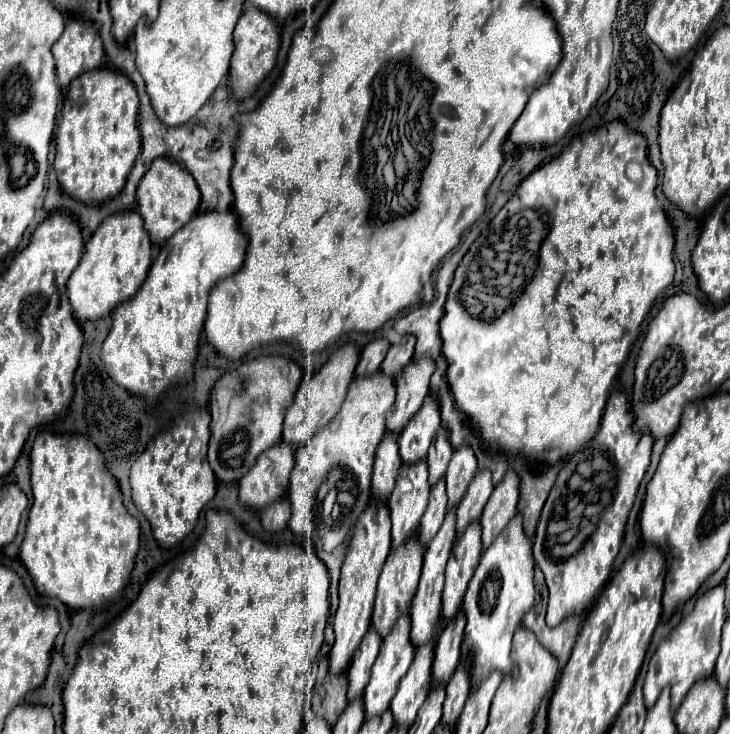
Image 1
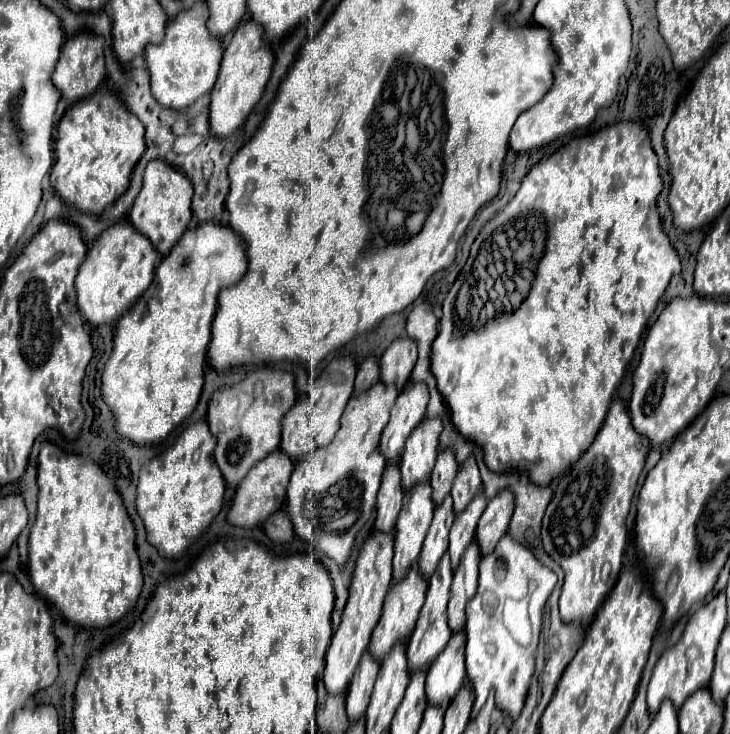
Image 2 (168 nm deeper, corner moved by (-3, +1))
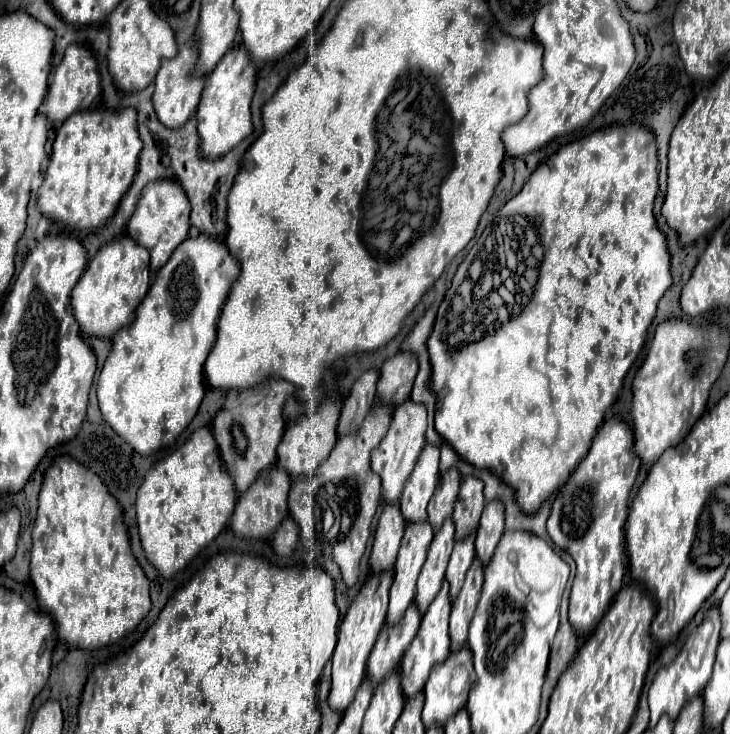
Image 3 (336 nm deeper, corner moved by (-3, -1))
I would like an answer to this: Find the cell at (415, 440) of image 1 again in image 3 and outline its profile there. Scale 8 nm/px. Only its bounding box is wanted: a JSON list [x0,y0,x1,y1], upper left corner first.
[400,443,440,523]

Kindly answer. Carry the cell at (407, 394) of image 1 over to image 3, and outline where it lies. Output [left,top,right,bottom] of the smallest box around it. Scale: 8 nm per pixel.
[370,399,428,503]

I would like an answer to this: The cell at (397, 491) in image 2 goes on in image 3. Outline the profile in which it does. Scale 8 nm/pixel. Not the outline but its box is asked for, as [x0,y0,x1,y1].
[370,503,406,573]

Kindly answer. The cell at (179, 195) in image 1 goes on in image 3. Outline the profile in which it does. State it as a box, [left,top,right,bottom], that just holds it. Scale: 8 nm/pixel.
[128,181,190,269]

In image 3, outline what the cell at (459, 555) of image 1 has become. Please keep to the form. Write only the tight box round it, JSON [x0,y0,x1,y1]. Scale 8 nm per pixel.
[450,559,482,651]

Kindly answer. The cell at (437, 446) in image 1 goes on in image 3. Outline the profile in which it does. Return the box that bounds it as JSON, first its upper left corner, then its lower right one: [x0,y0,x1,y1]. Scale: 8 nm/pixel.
[428,469,460,531]

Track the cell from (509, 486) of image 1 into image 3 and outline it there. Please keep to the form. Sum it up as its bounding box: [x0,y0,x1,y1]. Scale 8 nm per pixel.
[476,499,504,567]

